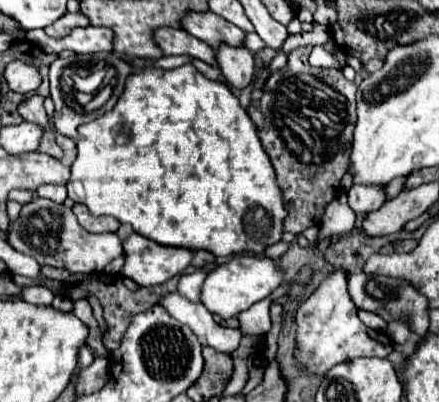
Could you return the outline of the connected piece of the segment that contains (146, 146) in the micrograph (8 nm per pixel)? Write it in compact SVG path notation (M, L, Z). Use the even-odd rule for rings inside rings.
M183 64L173 70L163 70L155 66L147 66L141 72L135 72L127 78L125 90L119 96L115 108L111 112L105 112L101 118L81 124L79 126L79 138L77 138L77 158L71 166L71 178L67 182L67 192L73 202L85 204L93 216L113 216L121 224L131 224L137 234L143 234L145 238L165 244L165 246L181 246L189 250L209 250L217 258L229 256L233 252L243 252L243 250L253 250L253 252L263 252L267 244L279 242L283 234L283 218L287 216L287 210L283 206L281 190L275 182L275 172L269 162L269 156L265 154L261 140L257 136L257 128L249 114L241 108L237 96L227 88L225 82L211 82L205 78L193 64ZM117 124L123 124L127 130L113 130Z

